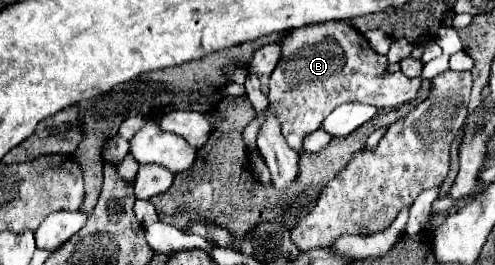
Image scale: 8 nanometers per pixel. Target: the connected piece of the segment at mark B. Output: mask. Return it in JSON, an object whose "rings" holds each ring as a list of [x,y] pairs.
{"rings":[[[326,22],[318,26],[306,26],[294,30],[286,40],[280,42],[282,46],[282,60],[276,68],[276,72],[270,76],[268,82],[268,116],[276,116],[282,126],[282,136],[286,138],[288,146],[296,150],[298,154],[304,152],[304,138],[318,130],[326,116],[346,102],[364,102],[372,104],[376,108],[394,108],[400,106],[412,98],[416,98],[422,80],[420,78],[408,78],[402,72],[388,72],[388,58],[382,54],[376,54],[364,34],[360,34],[356,28],[344,24],[344,22]]]}

